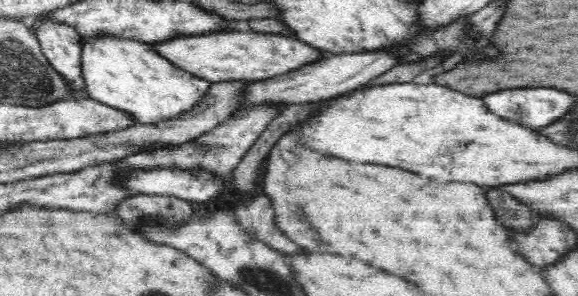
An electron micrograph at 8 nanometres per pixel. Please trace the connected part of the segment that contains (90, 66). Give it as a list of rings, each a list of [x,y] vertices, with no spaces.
[[[101,31],[82,42],[80,62],[88,98],[129,112],[139,124],[181,116],[197,107],[210,90],[207,80],[187,74],[155,51],[153,43],[134,37]]]

